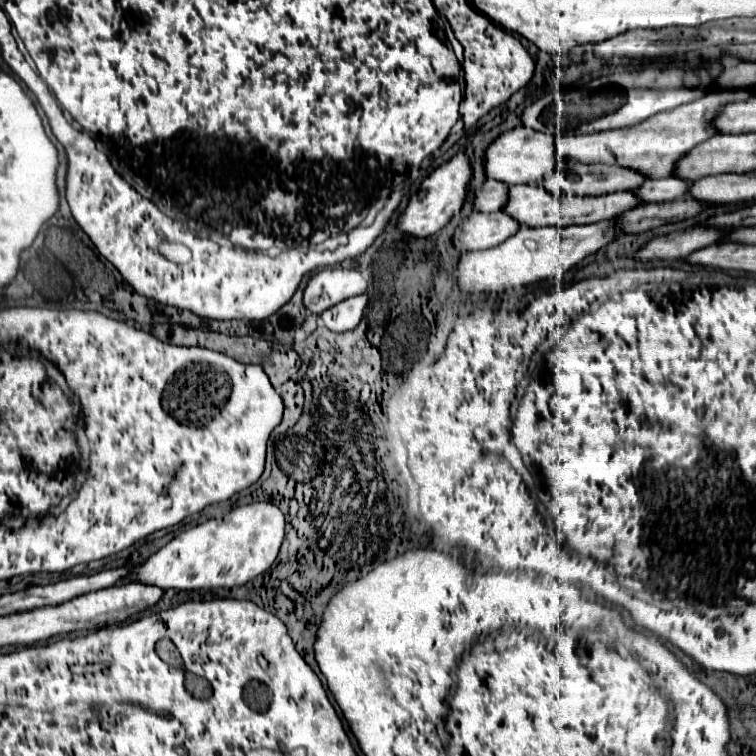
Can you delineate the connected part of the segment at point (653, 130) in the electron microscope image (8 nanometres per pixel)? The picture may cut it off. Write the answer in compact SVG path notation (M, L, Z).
M755 87L749 89L739 89L733 91L709 91L705 97L675 107L671 111L657 113L633 127L621 127L621 129L611 129L611 131L599 131L591 135L567 135L559 137L559 155L569 161L581 161L581 163L607 163L607 165L621 165L621 167L631 167L635 171L641 171L649 179L661 179L667 175L673 175L675 165L683 155L687 155L695 145L703 143L705 139L711 139L719 131L715 125L711 125L723 105L729 101L745 101L751 97Z

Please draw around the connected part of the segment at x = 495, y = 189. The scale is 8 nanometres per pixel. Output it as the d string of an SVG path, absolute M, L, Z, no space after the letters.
M487 179L477 191L477 211L501 211L509 201L509 185L497 179Z

